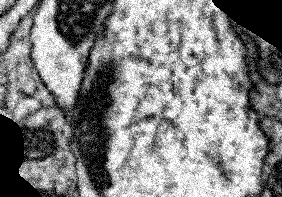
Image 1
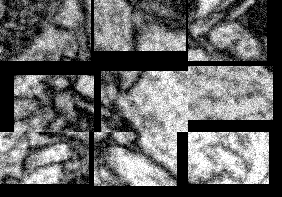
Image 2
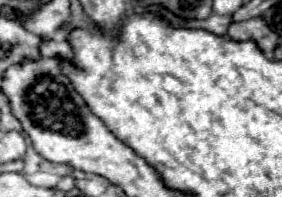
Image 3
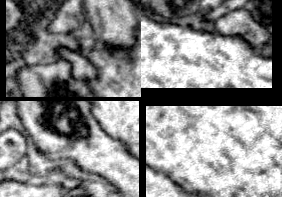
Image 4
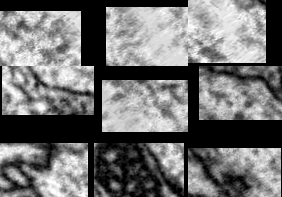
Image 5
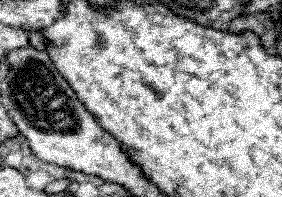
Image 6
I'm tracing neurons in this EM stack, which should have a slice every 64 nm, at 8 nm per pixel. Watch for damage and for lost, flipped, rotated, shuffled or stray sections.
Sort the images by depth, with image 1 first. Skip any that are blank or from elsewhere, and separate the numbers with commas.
1, 5, 6, 3, 4, 2

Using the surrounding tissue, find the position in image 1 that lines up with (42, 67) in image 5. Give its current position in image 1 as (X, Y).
(40, 44)

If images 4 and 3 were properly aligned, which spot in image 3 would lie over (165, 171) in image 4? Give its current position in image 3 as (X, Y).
(160, 164)

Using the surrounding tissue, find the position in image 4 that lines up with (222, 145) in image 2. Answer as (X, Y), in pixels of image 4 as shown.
(241, 166)

